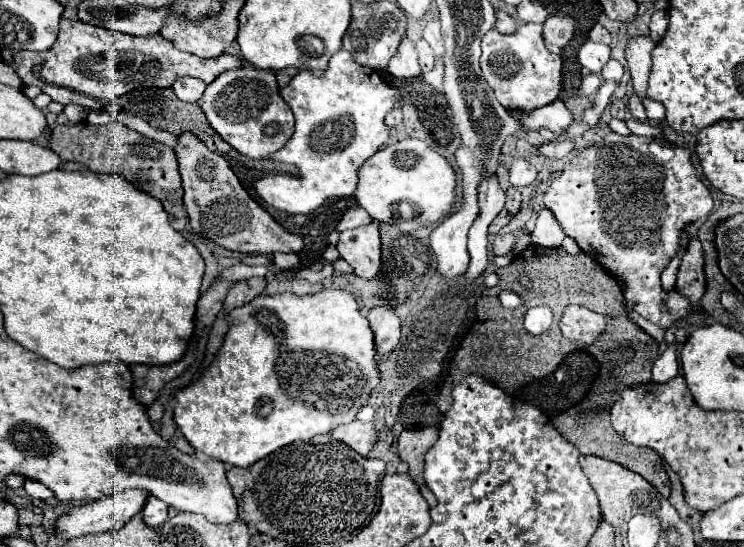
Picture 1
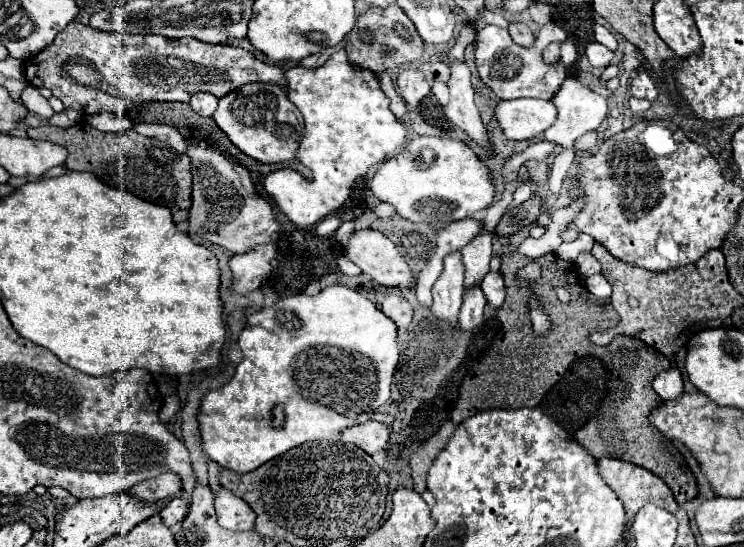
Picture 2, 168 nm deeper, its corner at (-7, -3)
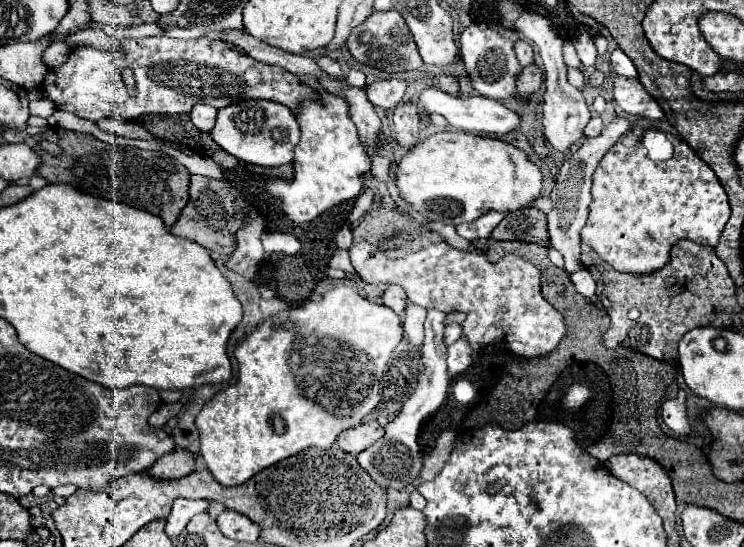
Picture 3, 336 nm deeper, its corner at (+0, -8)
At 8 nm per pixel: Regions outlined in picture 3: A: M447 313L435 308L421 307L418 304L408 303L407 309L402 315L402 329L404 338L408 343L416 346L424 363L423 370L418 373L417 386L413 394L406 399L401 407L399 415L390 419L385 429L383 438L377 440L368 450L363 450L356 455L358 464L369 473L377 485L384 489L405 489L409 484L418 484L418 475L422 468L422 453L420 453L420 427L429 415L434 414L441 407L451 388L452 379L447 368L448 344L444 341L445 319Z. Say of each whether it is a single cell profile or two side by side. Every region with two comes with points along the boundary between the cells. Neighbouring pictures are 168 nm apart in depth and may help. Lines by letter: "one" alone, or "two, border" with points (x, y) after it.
A: two, border (427, 309), (423, 322), (423, 339), (419, 350)

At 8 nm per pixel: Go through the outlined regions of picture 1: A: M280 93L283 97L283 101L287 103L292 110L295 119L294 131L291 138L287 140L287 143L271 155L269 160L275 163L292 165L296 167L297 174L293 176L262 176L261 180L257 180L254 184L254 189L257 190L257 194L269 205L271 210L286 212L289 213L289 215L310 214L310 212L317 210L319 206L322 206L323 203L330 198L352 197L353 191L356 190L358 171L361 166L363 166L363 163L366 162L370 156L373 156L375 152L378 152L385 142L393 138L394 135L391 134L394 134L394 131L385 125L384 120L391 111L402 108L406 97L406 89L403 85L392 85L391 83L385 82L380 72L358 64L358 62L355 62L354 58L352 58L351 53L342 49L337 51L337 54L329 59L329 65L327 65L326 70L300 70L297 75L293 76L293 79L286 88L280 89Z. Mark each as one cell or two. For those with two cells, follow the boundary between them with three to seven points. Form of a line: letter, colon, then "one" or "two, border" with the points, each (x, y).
A: one

